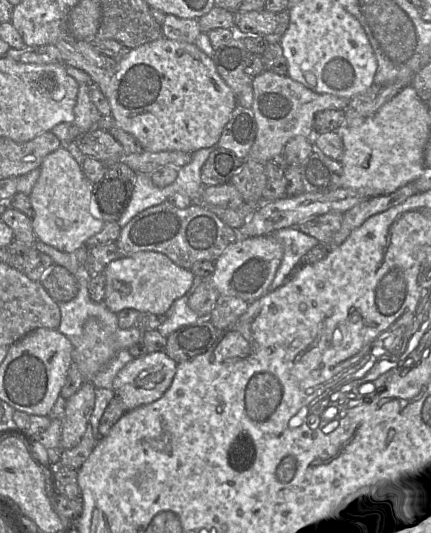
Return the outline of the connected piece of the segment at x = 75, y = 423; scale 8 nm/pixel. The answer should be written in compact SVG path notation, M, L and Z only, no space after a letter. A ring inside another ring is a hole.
M86 381L67 399L62 418L61 446L63 450L78 445L84 435L95 404L95 389L92 382Z

